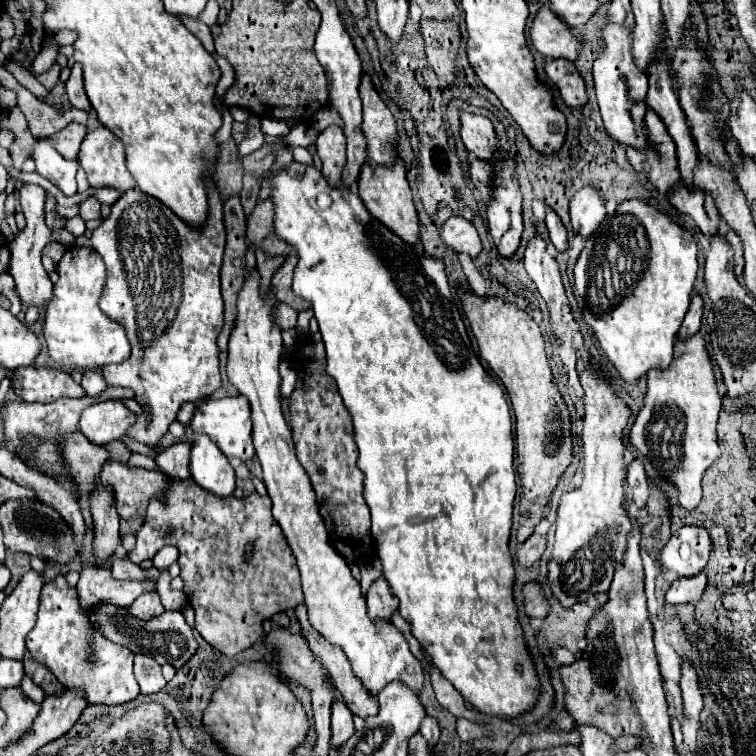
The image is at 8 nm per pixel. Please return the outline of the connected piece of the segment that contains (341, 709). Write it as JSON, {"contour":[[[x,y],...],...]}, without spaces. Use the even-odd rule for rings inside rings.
{"contour":[[[341,696],[335,698],[333,708],[331,708],[331,746],[339,748],[343,746],[355,732],[353,728],[353,712],[347,708],[345,700]]]}

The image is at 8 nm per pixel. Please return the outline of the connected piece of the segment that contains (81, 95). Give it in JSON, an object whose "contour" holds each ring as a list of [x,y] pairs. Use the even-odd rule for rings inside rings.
{"contour":[[[73,64],[71,68],[71,76],[65,84],[65,90],[69,94],[69,100],[73,104],[73,108],[79,108],[79,110],[89,110],[91,104],[85,96],[85,88],[83,88],[83,80],[81,80],[81,64]]]}

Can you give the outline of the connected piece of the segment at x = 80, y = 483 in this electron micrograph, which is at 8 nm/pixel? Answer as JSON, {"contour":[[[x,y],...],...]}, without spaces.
{"contour":[[[75,430],[73,436],[69,436],[65,444],[61,444],[61,448],[65,448],[65,464],[69,464],[69,472],[73,472],[73,480],[77,480],[77,488],[81,488],[81,496],[77,500],[91,496],[99,486],[97,476],[101,466],[109,460],[109,450],[99,444],[89,444],[89,440],[85,440],[85,436],[81,436],[79,430]]]}

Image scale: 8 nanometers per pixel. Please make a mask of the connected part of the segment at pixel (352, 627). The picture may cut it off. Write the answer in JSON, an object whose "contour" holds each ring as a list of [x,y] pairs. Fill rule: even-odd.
{"contour":[[[255,268],[243,282],[237,298],[239,312],[229,340],[227,374],[229,382],[247,396],[253,410],[251,418],[255,450],[263,466],[267,492],[273,500],[273,518],[281,524],[285,538],[297,558],[309,622],[329,642],[341,646],[347,652],[353,674],[361,680],[363,688],[367,688],[371,696],[377,696],[389,682],[401,682],[419,696],[425,684],[421,662],[411,654],[407,640],[393,624],[375,624],[367,616],[367,606],[365,598],[361,596],[359,582],[351,576],[347,562],[333,548],[319,514],[311,480],[295,456],[291,430],[285,424],[279,398],[279,358],[283,350],[283,340],[273,314],[277,298],[273,296],[273,290],[269,290],[263,298],[259,288],[261,276]]]}

